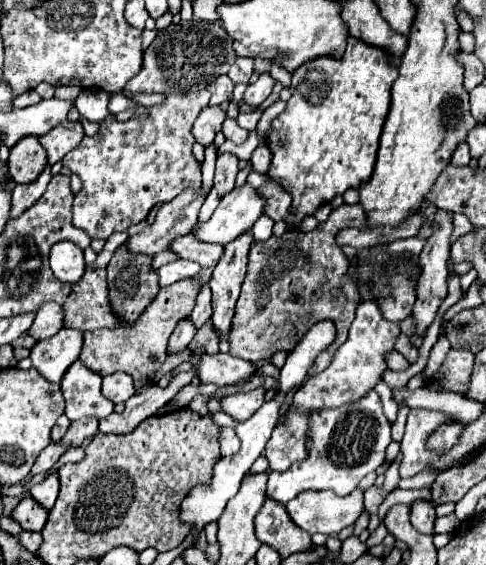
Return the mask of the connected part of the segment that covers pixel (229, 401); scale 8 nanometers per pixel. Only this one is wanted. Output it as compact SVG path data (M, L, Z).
M250 389L244 393L238 391L232 395L226 395L220 399L222 411L226 411L228 415L232 415L238 421L244 421L260 409L260 405L264 403L264 393L266 393L266 389Z

